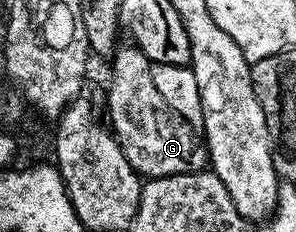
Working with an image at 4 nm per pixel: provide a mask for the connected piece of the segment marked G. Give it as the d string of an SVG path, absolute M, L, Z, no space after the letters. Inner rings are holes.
M132 43L122 44L111 58L113 74L109 77L109 119L111 132L126 156L127 163L144 178L163 178L167 175L202 172L209 165L209 155L204 144L199 143L199 133L188 121L184 121L159 95L153 78L153 62Z

